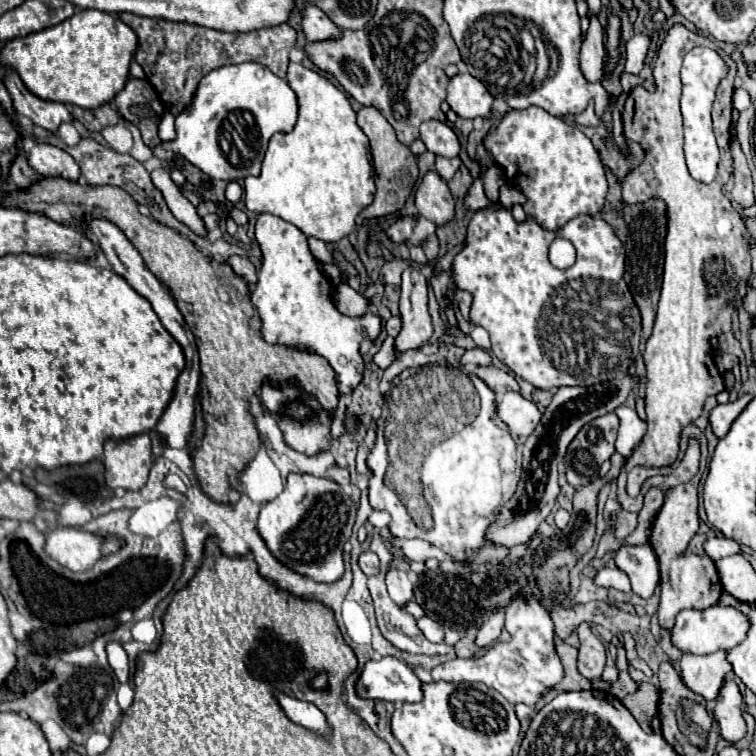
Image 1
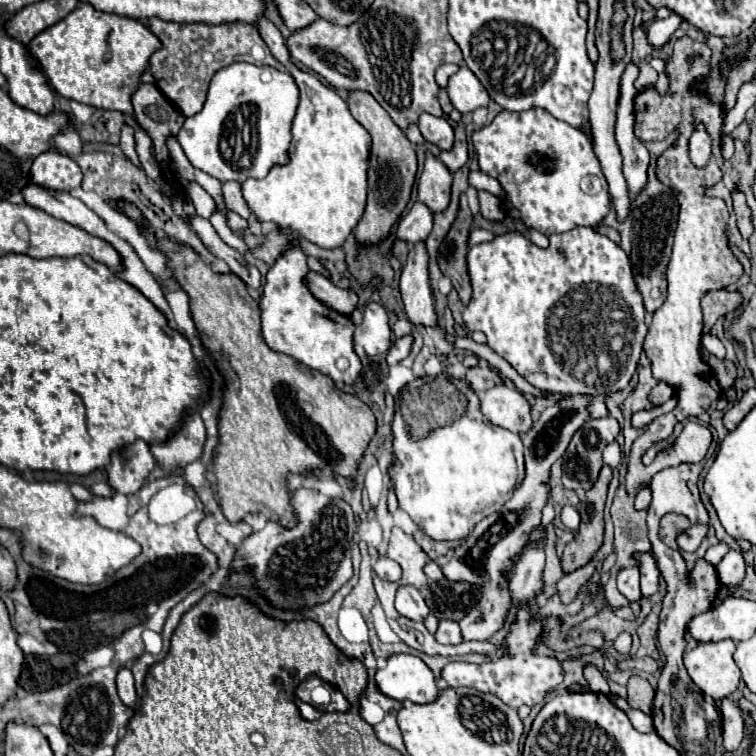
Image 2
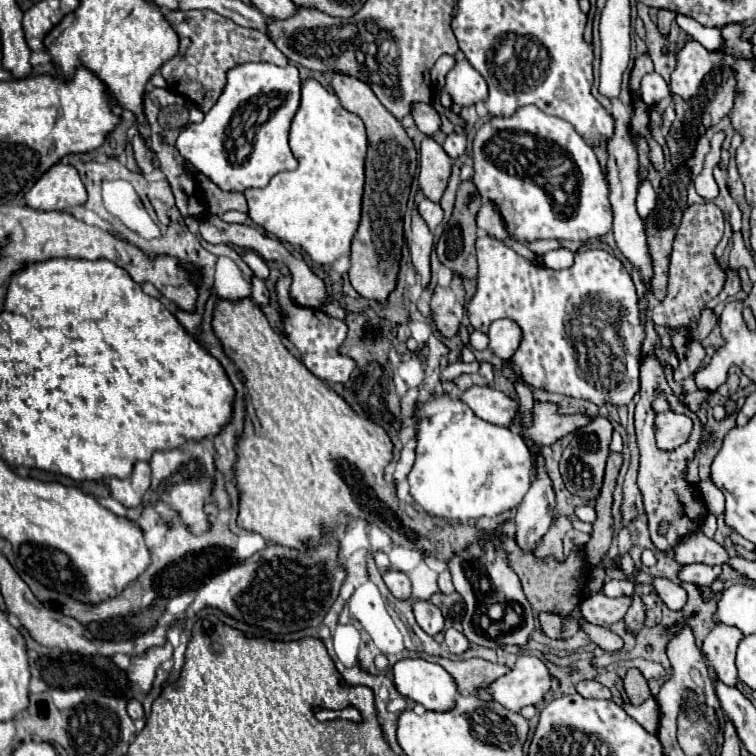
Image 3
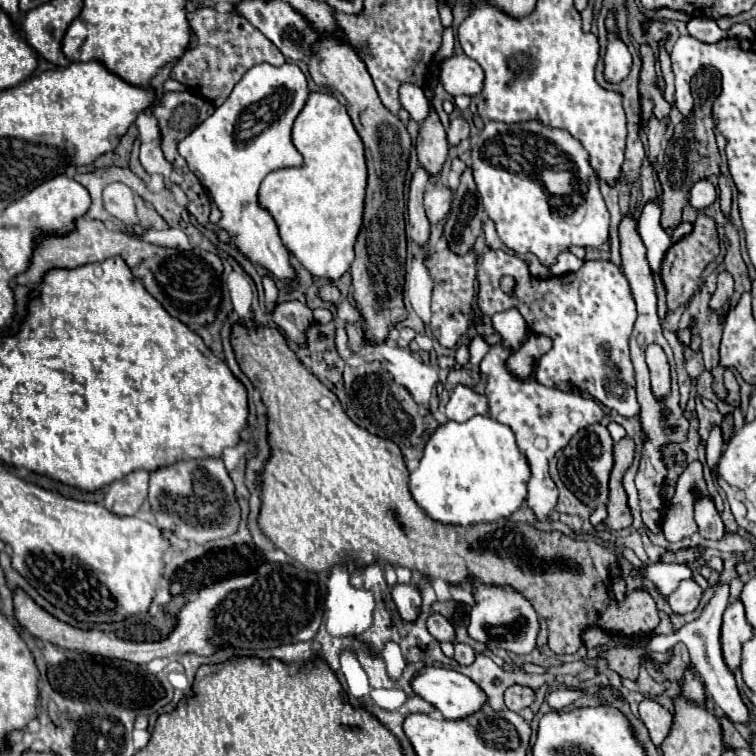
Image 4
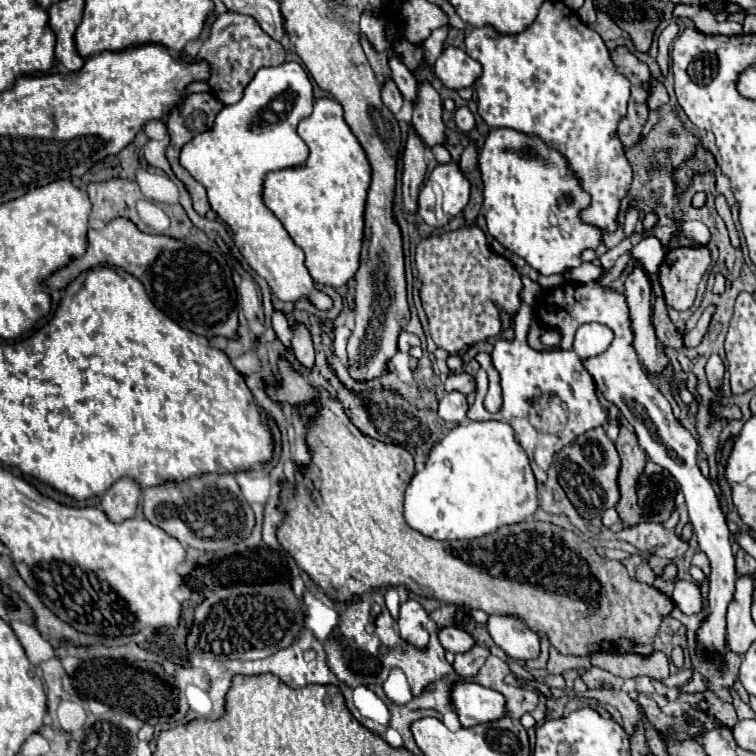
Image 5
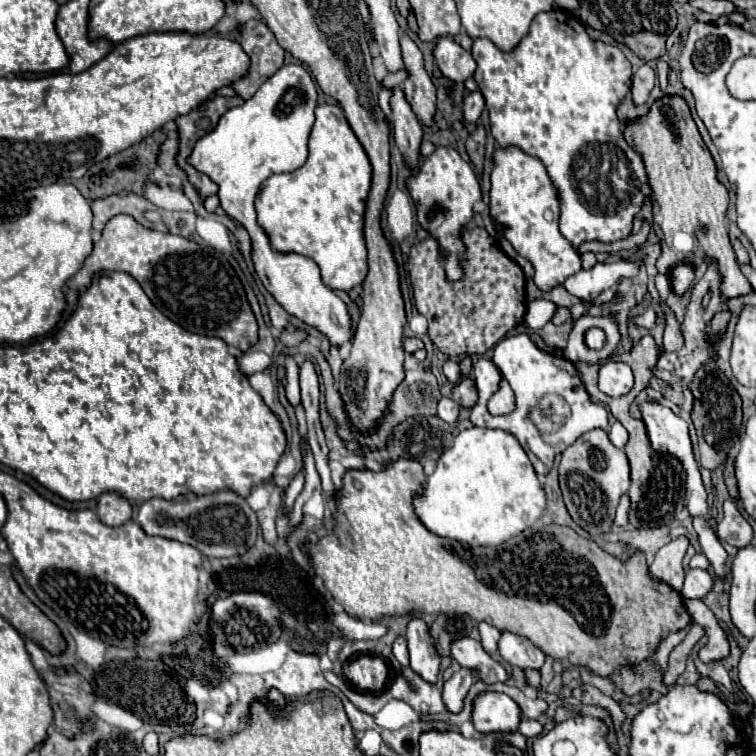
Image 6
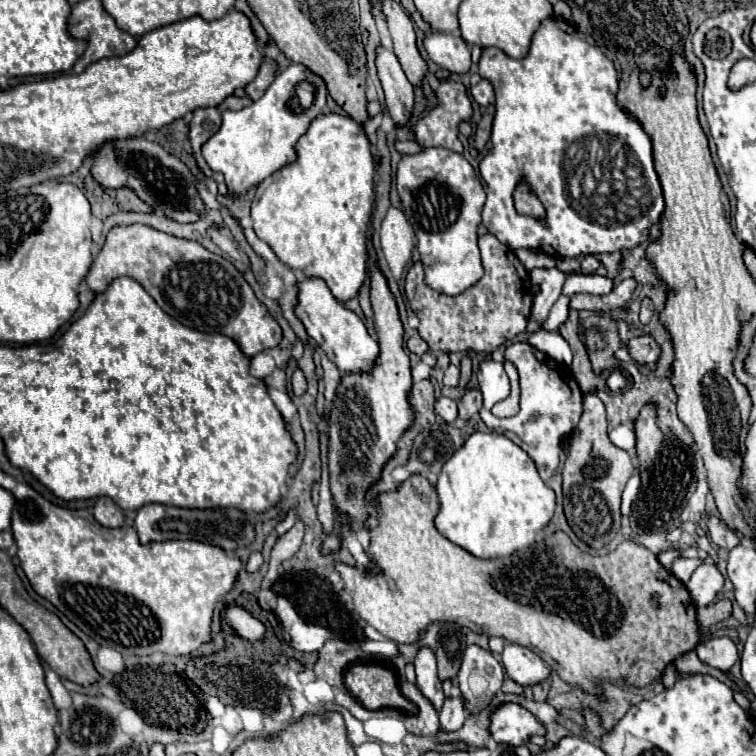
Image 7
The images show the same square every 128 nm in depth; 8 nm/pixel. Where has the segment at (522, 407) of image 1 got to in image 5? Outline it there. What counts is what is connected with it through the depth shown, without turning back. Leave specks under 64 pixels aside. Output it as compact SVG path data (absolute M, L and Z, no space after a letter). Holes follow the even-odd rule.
M460 392L444 394L442 400L440 400L440 406L438 406L438 414L446 422L462 422L468 414L466 396L460 394Z

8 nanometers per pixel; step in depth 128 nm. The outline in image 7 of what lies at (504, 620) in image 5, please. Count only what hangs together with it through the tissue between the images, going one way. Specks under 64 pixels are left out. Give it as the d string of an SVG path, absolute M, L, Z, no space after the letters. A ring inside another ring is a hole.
M506 644L502 652L502 664L506 674L524 688L542 684L550 676L550 670L540 656L520 644Z

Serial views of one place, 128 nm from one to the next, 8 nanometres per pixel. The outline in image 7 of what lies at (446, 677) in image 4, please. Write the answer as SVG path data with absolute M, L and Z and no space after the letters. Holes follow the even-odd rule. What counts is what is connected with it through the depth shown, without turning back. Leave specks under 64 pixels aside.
M504 704L494 712L490 732L500 744L522 746L532 736L544 736L546 728L526 708L518 704Z

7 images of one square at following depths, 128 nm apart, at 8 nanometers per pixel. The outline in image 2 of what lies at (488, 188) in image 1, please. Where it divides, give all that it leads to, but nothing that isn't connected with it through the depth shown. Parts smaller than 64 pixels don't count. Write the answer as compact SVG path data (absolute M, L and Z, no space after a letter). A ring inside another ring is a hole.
M478 192L478 200L480 200L480 214L490 220L490 222L504 222L504 208L500 198L490 196L488 192Z

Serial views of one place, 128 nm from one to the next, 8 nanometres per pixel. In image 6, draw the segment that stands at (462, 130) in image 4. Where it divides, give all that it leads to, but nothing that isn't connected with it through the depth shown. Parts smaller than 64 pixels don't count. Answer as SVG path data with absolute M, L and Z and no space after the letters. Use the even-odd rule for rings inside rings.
M480 90L470 92L466 96L466 100L464 100L464 118L468 122L476 122L480 118L482 110L484 110L484 96L482 96L482 92Z

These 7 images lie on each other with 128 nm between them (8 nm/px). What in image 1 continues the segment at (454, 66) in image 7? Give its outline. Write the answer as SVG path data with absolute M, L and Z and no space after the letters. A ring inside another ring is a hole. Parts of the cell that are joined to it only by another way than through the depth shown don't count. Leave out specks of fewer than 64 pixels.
M456 74L448 84L448 104L460 118L488 118L492 94L472 74Z

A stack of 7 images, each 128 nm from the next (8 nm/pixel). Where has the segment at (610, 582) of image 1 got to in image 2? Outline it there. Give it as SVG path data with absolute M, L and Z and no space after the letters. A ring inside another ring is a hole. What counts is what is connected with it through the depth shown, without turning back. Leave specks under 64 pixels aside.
M634 566L634 568L626 568L618 574L618 590L630 600L630 602L636 602L640 600L640 590L638 590L638 578L640 578L640 570Z

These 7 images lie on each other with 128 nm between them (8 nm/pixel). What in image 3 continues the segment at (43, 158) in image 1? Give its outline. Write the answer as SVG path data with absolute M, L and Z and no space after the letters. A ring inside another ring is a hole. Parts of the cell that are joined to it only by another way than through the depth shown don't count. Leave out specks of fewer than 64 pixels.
M60 162L34 184L34 188L24 198L24 206L44 212L66 212L82 206L86 198L88 194L76 168Z

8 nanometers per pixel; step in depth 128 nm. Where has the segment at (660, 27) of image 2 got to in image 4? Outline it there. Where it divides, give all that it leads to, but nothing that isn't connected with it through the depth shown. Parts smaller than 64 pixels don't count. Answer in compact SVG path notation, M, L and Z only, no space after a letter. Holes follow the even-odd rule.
M692 18L688 22L688 32L702 40L702 42L716 42L716 40L722 40L724 36L728 36L724 30L718 28L718 24L714 20L704 20L704 18Z

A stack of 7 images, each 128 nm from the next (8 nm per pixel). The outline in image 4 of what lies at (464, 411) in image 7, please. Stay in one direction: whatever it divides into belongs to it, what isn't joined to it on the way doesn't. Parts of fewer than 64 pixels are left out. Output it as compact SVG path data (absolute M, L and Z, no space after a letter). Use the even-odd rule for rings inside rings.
M452 368L450 374L448 374L448 380L446 380L444 388L446 388L448 392L452 392L458 384L464 384L464 386L470 386L470 388L472 388L472 386L476 384L476 378L474 378L472 372L466 370L466 368Z

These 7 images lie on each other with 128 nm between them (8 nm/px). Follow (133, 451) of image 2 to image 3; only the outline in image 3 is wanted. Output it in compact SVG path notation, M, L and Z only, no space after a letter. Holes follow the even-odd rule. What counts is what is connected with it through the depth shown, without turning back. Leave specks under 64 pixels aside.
M136 462L130 478L110 480L112 498L124 504L126 508L140 506L148 488L150 488L150 464L148 462Z

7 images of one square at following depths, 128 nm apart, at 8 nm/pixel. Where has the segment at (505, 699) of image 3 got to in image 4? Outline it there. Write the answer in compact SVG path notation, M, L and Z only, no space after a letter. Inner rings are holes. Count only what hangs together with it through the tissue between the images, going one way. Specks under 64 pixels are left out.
M512 686L512 688L508 688L508 692L506 692L506 706L508 706L508 710L518 712L518 710L530 706L530 704L534 702L534 698L536 698L536 694L534 694L530 688Z

